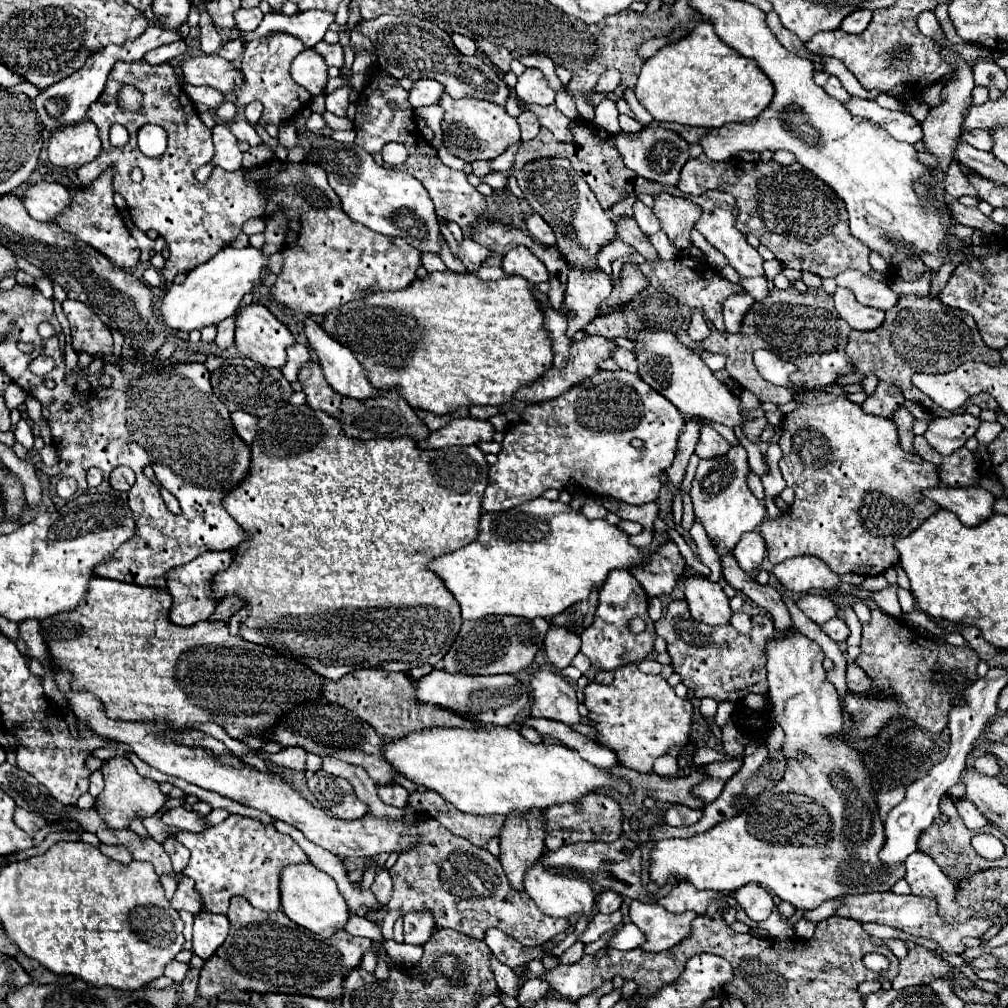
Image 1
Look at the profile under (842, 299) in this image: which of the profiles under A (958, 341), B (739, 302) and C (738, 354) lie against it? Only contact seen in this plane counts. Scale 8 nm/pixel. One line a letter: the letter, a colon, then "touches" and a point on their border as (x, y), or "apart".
A: touches (872, 329)
B: apart
C: touches (839, 313)

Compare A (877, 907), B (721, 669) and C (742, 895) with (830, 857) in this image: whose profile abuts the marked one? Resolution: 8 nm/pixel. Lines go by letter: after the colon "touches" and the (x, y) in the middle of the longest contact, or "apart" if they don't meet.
A: touches (865, 893)
B: touches (765, 665)
C: touches (759, 885)

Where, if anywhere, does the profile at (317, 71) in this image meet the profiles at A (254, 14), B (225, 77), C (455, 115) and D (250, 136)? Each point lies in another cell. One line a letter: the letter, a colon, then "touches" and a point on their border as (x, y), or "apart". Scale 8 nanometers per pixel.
A: apart
B: apart
C: apart
D: apart

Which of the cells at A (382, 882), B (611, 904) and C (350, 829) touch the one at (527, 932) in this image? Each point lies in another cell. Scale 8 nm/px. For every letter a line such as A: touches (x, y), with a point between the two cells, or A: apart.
A: touches (392, 887)
B: apart
C: touches (418, 840)

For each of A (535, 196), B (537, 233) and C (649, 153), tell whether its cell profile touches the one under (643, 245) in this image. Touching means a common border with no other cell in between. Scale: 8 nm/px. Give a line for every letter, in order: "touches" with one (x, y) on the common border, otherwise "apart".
A: touches (615, 229)
B: apart
C: apart

